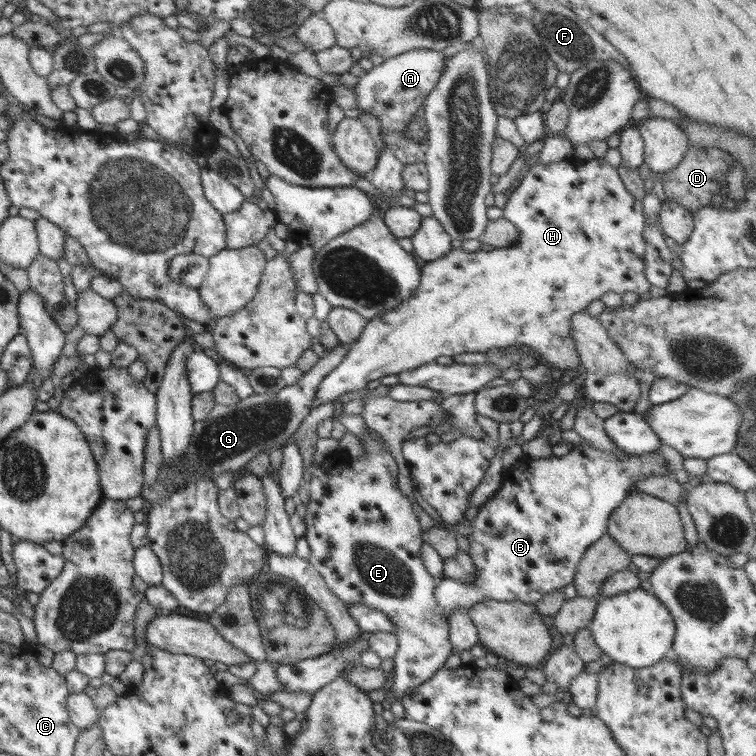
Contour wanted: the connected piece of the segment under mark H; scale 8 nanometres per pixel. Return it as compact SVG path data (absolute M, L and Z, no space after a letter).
M596 157L594 160L588 161L575 161L569 158L548 165L537 163L536 165L526 167L517 181L516 189L509 194L508 201L502 212L506 220L516 225L519 232L518 240L512 246L494 247L490 251L479 249L478 251L471 252L464 249L453 249L436 260L428 261L421 268L420 284L408 301L404 301L396 309L383 312L380 316L367 321L361 336L352 343L342 362L332 372L329 372L319 384L314 406L326 402L336 402L338 396L342 396L342 394L367 388L366 385L371 380L381 380L381 378L389 374L398 374L399 372L418 368L423 364L434 363L438 356L454 357L466 352L486 352L496 348L508 348L509 346L528 348L532 352L538 353L544 362L550 362L550 364L554 364L554 366L560 369L577 370L576 367L581 364L581 360L574 339L571 337L572 315L577 312L587 311L587 307L592 301L602 299L602 296L606 292L610 292L610 290L620 295L624 294L624 292L636 292L640 295L649 290L651 284L645 275L644 255L646 251L643 239L645 216L642 201L636 200L626 190L617 169L608 164L604 157Z

